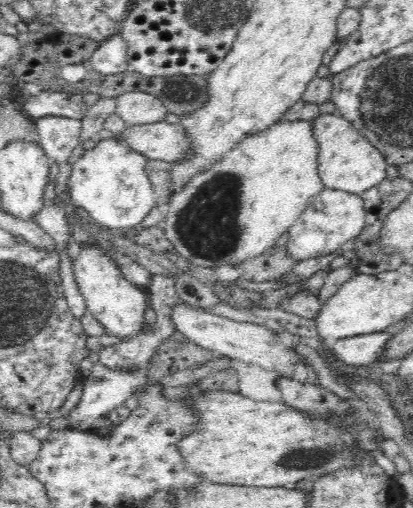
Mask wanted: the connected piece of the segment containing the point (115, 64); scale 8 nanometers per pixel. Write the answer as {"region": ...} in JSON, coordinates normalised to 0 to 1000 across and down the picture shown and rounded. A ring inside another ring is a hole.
{"region":[[[288,63],[235,89],[218,128],[220,136],[249,150],[274,150],[308,140],[310,93]]]}

